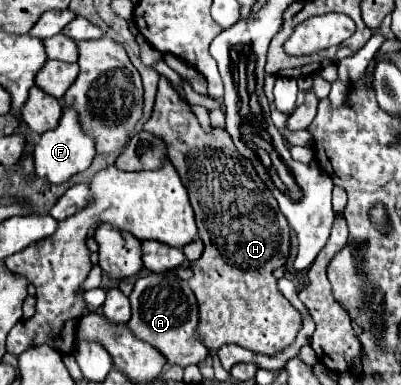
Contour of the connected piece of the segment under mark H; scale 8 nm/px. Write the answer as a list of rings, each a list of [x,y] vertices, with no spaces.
[[[161,76],[159,80],[155,108],[151,118],[145,122],[143,130],[167,142],[167,158],[177,168],[189,192],[191,206],[195,210],[195,222],[199,228],[199,238],[205,244],[201,258],[193,262],[193,278],[189,278],[189,286],[199,302],[201,322],[197,330],[205,346],[209,350],[219,350],[225,344],[237,344],[255,354],[273,356],[285,346],[293,344],[301,328],[301,316],[279,292],[277,278],[273,276],[273,270],[281,268],[287,262],[291,250],[291,230],[271,190],[267,190],[267,186],[263,186],[263,180],[257,178],[251,162],[235,150],[235,144],[231,142],[231,136],[225,130],[213,128],[211,132],[205,132],[199,126],[189,104],[181,98],[181,94],[171,86],[171,82],[165,76]]]

